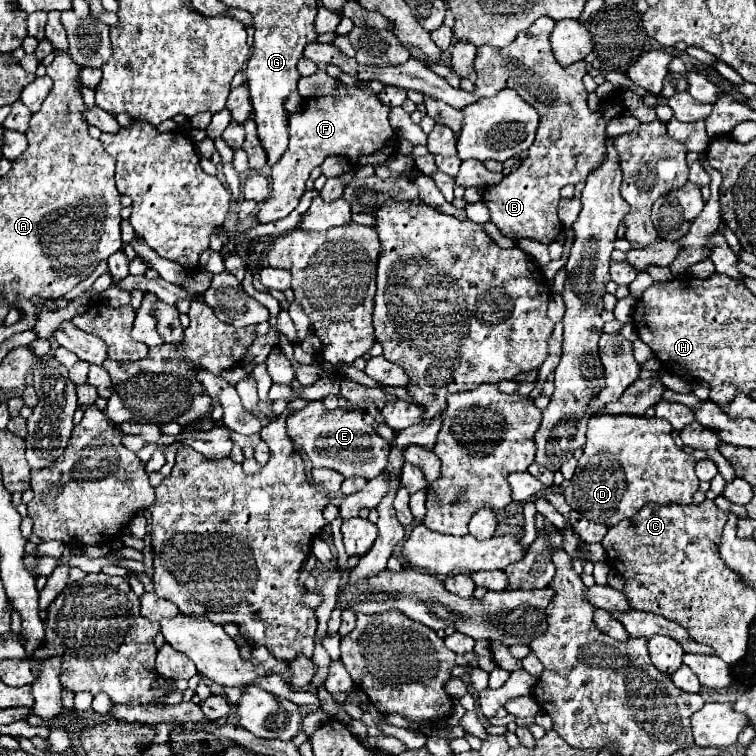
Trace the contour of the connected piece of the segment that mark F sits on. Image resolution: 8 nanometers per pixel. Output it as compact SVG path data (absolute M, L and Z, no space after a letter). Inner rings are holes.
M339 84L331 94L317 92L303 100L303 108L289 114L289 150L273 166L273 190L257 212L259 222L283 220L305 194L305 182L313 168L327 156L343 156L351 166L383 166L397 150L397 132L389 124L389 106L371 88Z

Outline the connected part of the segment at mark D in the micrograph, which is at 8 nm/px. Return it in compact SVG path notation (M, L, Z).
M593 414L587 424L587 444L583 456L577 462L577 470L563 496L571 508L581 512L591 522L603 522L615 526L621 520L635 516L647 502L691 504L693 494L699 490L699 478L695 476L695 456L679 448L671 436L673 426L661 418L645 418L631 414Z

